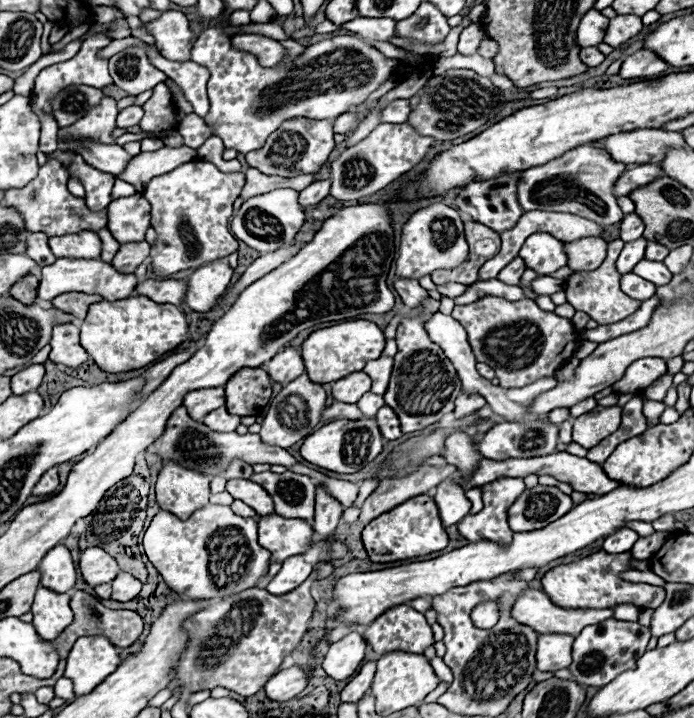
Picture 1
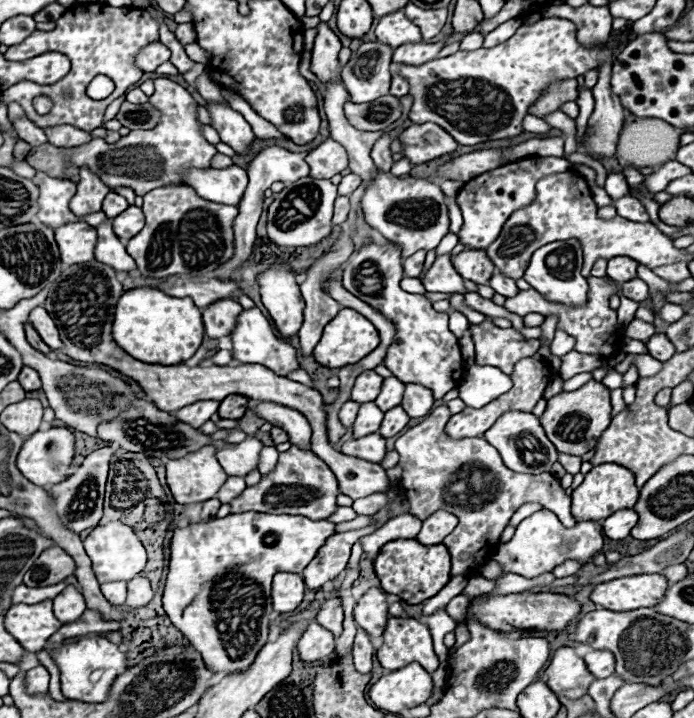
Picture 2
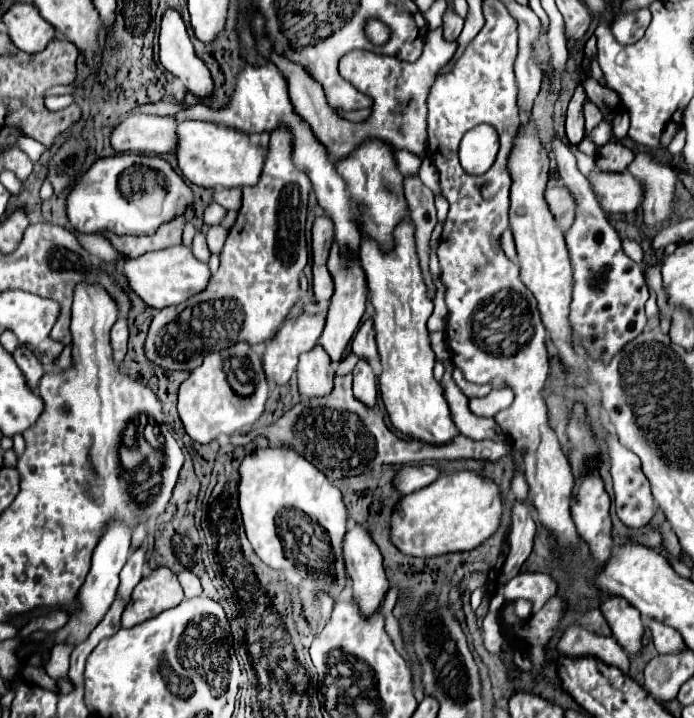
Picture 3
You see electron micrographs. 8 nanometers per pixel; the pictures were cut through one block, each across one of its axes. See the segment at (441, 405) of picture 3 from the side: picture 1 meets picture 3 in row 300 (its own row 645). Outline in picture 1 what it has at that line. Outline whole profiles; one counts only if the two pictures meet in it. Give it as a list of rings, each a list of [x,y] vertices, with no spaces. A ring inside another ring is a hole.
[[[406,604],[386,610],[362,636],[380,656],[394,650],[424,654],[424,650],[434,644],[434,634],[424,614]]]

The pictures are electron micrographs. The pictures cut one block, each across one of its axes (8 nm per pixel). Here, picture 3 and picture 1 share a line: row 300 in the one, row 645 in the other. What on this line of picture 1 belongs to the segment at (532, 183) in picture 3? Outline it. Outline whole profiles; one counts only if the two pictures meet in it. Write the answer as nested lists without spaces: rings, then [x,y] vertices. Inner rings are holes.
[[[540,634],[538,650],[536,650],[538,670],[556,672],[556,670],[568,668],[572,662],[572,656],[570,656],[572,642],[574,642],[574,636],[568,636],[568,634]]]

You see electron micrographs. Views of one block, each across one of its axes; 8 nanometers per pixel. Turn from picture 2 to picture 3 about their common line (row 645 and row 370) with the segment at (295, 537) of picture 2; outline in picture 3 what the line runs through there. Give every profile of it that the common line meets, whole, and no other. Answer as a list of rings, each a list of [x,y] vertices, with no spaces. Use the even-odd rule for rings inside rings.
[[[242,342],[242,348],[238,350],[208,352],[204,356],[202,366],[194,368],[178,388],[178,414],[186,434],[200,444],[208,444],[220,434],[230,436],[238,430],[250,428],[264,412],[266,398],[268,386],[262,368],[262,358],[252,352],[252,346],[248,342]],[[251,394],[252,396],[249,396]]]

